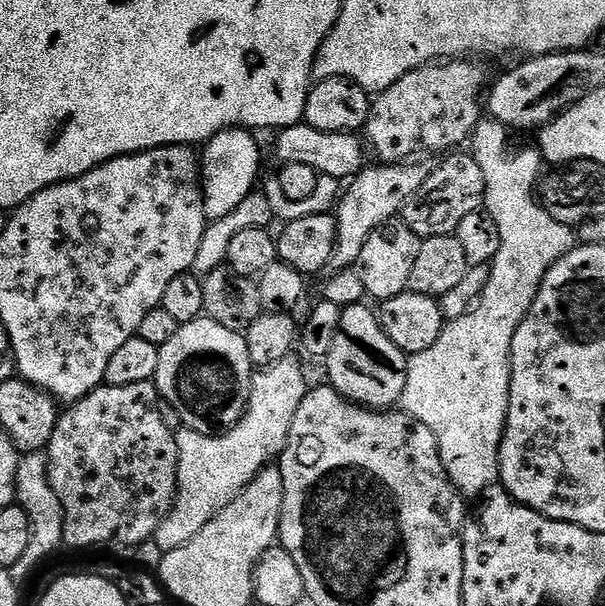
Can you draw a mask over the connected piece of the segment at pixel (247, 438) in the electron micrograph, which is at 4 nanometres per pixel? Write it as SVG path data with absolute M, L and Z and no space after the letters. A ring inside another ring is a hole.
M296 358L279 360L268 368L261 368L253 375L250 402L247 414L231 428L219 434L180 430L176 432L176 445L180 451L178 458L178 474L176 475L176 494L172 507L168 509L160 527L156 529L154 544L160 547L161 553L182 547L202 526L206 526L246 487L253 477L263 468L269 467L284 450L288 441L288 431L292 419L298 414L298 406L302 406L302 398L310 387L309 381L304 381L304 372Z

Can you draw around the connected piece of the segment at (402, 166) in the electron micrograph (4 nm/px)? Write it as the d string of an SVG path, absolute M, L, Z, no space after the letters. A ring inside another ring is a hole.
M424 158L421 164L416 162L401 162L398 164L381 163L380 168L365 167L357 173L344 192L340 200L340 209L334 212L336 218L336 245L328 262L329 273L342 272L351 269L362 252L362 246L366 246L366 238L374 230L389 223L403 209L404 202L409 200L430 178L430 174L436 169L437 161L432 158Z

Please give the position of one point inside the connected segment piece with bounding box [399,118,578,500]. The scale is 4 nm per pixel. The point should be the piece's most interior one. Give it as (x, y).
(460, 387)

